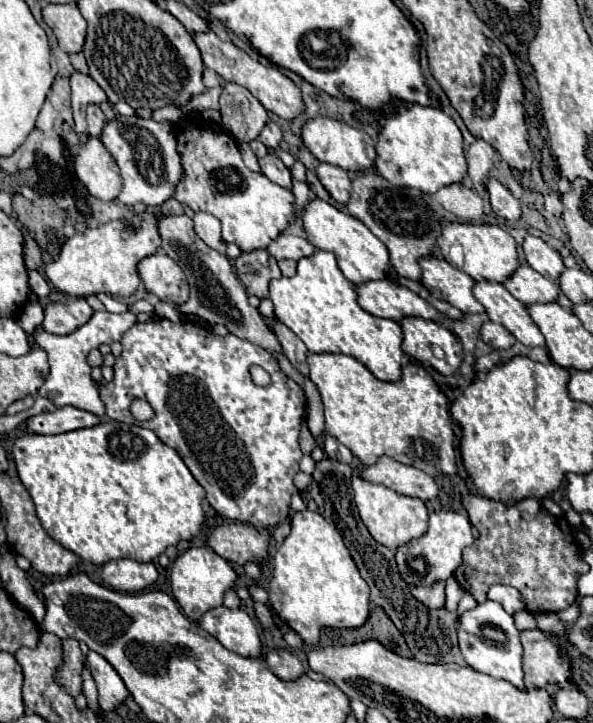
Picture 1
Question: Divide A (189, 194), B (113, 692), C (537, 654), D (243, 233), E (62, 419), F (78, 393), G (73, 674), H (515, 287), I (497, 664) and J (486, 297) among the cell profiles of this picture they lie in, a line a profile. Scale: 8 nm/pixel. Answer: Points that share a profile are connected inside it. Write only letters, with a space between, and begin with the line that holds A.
A D
B
C
E
F
G
H
I
J

